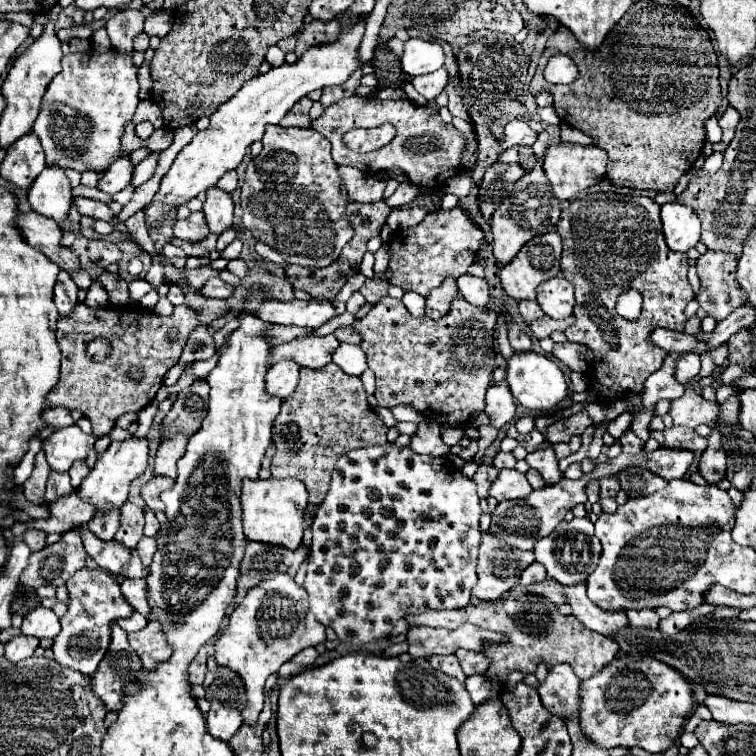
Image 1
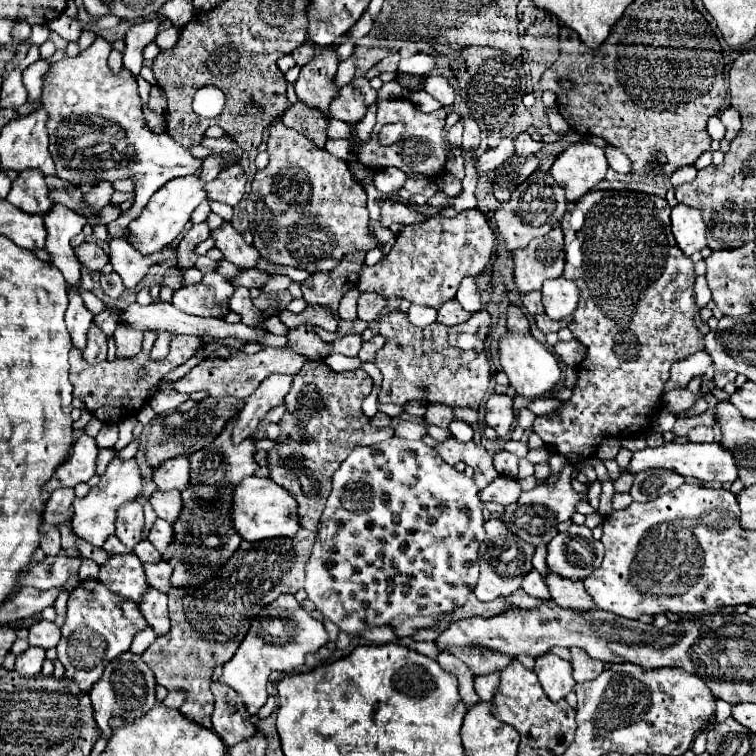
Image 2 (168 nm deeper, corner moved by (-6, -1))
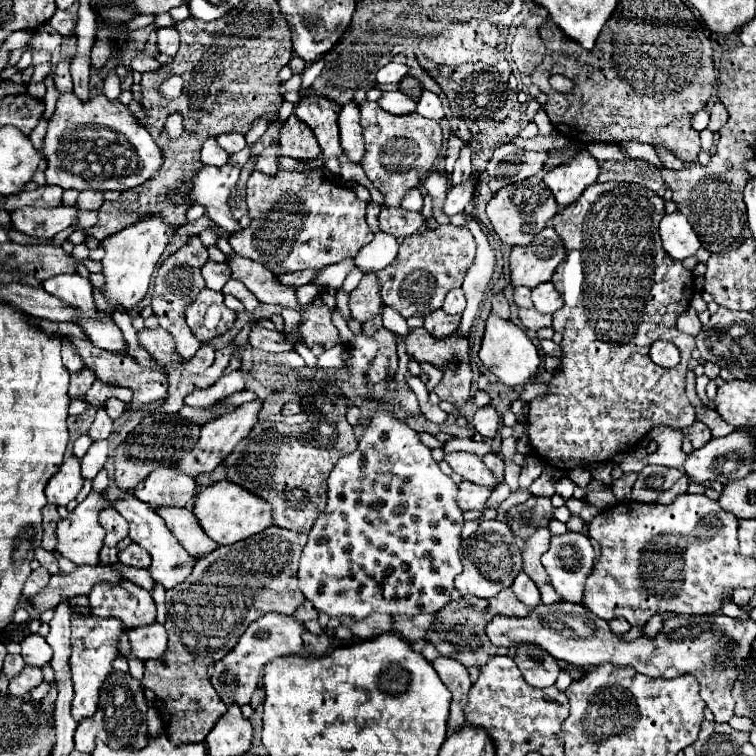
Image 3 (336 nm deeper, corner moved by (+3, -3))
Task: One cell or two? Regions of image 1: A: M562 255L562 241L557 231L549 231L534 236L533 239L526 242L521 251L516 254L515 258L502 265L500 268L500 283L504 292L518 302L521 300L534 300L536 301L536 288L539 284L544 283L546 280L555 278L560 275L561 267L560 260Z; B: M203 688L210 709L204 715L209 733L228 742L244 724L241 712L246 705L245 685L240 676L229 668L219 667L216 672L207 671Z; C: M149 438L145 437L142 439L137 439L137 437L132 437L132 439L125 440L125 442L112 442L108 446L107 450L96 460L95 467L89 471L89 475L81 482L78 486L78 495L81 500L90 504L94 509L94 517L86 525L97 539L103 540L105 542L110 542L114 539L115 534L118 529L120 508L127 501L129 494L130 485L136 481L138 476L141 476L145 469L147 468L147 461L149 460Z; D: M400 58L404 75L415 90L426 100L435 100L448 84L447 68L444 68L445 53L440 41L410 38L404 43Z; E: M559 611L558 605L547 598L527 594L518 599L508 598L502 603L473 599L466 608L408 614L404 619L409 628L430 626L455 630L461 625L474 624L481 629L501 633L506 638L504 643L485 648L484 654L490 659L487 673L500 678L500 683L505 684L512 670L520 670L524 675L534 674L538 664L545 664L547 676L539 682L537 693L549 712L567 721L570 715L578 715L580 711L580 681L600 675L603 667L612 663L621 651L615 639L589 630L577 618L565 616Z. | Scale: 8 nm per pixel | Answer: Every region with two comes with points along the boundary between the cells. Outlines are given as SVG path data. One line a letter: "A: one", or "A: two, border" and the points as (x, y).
A: one
B: one
C: two, border (119, 509), (113, 508), (103, 514), (100, 512), (94, 515)
D: two, border (443, 67), (426, 73), (409, 78)
E: two, border (548, 668), (556, 663), (565, 662), (580, 680)

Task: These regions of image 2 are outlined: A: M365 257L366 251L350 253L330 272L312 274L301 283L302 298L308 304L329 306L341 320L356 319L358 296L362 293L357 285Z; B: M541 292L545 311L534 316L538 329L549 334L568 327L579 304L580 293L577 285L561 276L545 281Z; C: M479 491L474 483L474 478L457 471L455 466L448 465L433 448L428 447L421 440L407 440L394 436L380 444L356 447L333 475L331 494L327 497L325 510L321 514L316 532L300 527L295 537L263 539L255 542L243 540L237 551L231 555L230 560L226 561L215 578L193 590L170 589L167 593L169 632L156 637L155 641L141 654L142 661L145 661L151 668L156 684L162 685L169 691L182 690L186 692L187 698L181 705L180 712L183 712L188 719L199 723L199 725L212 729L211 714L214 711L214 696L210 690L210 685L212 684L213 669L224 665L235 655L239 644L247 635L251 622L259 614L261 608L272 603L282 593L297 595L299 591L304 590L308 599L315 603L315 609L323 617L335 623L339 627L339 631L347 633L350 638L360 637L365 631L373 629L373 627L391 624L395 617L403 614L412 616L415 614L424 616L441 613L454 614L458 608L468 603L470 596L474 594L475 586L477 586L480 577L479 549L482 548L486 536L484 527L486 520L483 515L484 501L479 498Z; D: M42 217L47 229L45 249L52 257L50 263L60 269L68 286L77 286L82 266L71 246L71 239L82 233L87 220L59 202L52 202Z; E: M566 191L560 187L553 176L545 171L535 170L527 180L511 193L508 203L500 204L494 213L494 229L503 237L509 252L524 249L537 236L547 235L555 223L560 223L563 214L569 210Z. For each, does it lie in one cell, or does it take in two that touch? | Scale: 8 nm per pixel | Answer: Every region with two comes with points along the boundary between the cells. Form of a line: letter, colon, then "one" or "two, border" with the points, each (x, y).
A: two, border (356, 287), (351, 288), (340, 299), (336, 307), (337, 312)
B: two, border (544, 312), (555, 320), (571, 316)
C: two, border (316, 532), (314, 543), (305, 564), (304, 589)
D: one
E: one

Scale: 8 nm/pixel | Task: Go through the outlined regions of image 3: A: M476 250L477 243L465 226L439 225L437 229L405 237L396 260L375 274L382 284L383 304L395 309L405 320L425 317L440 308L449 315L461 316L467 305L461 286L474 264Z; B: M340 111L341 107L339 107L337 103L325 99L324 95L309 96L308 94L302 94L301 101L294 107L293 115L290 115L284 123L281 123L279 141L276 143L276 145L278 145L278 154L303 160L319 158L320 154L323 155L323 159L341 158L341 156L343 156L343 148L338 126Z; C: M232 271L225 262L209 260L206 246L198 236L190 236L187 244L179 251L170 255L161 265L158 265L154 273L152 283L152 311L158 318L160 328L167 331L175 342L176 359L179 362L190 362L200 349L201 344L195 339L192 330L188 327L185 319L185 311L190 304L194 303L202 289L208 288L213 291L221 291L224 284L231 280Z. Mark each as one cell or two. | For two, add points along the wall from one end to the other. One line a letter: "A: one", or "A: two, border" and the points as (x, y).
A: two, border (460, 288), (452, 288), (445, 295), (441, 308)
B: two, border (293, 114), (313, 133), (321, 153)
C: two, border (209, 260), (200, 270), (206, 287)

